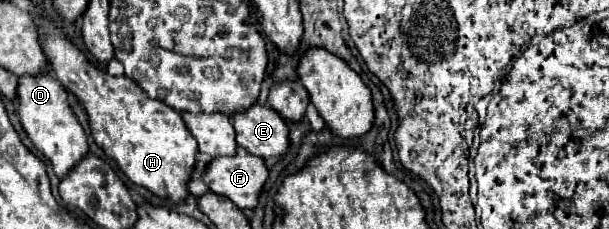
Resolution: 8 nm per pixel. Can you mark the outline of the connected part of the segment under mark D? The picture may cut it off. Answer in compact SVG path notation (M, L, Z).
M50 73L22 75L16 89L16 103L22 129L26 131L34 147L50 159L54 173L58 177L64 177L88 153L86 133L68 105L66 89Z

